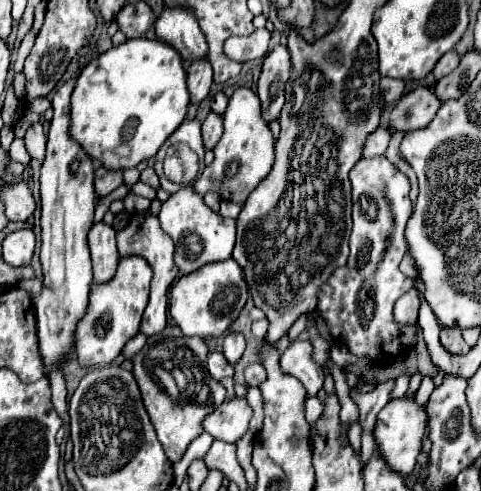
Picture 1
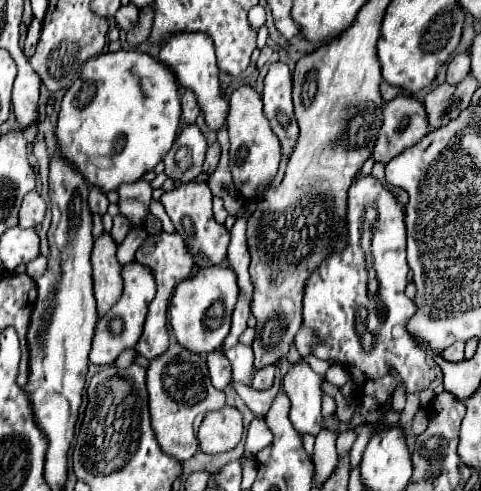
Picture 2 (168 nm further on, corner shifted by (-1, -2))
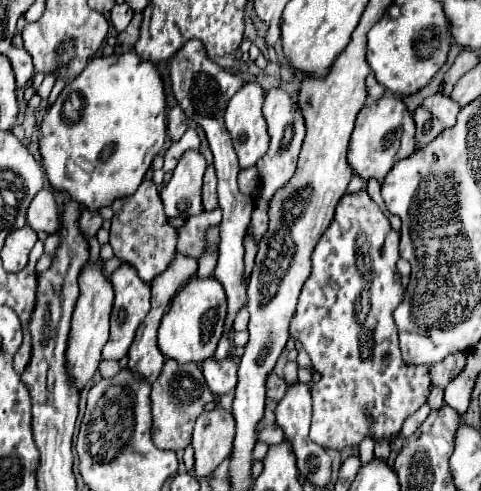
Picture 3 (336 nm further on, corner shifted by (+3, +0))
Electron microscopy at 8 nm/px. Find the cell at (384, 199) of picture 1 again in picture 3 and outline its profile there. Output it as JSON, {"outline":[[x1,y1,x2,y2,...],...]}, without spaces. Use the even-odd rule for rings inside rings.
{"outline":[[368,191,346,193,336,207,332,225,326,229,324,237,318,241,312,253,312,271,306,279,296,315,290,323,290,337,298,339,304,351,312,359,314,371,322,375,318,385,312,387,312,425,310,439,324,449,342,451,352,445,360,445,366,435,374,439,390,437,394,439,408,415,412,415,430,395,430,367,428,365,408,365,398,347,398,333,394,323,394,309,404,299,404,287,398,273,398,231,392,229,380,207,370,199],[366,303,366,317,364,317],[390,353,390,361,382,361,382,355],[362,389,394,389,394,391,422,391,428,393,362,393],[368,415,372,423,368,423]]}

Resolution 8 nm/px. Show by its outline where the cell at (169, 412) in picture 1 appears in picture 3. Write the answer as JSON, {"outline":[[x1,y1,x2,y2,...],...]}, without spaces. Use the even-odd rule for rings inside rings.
{"outline":[[168,359,164,363,158,379,152,383,150,401,152,401,152,415,154,415,152,439,154,439,156,447,178,451,178,449,186,449,190,445,194,421,202,413,204,405,214,401,214,395,204,381,200,365,180,365,178,361]]}

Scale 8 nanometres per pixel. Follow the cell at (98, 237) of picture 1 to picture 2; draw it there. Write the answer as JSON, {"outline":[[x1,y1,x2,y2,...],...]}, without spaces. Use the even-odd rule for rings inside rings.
{"outline":[[102,235,96,239,92,249,92,277,94,277,94,297,98,303,98,315,106,315,106,311,120,299,122,295,122,277,120,263,116,261,116,243,110,235]]}

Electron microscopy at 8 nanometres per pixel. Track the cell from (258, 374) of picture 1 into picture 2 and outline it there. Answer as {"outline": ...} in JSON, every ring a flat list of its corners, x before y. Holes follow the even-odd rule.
{"outline":[[270,365,270,367,264,367,260,369,254,379,252,379,252,387,254,389,270,389,274,385,274,377,276,377,276,369]]}

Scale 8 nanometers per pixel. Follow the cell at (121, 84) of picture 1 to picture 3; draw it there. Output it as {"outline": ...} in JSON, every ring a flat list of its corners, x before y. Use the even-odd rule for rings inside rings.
{"outline":[[134,51,130,53,122,53,122,55,110,55,110,57,94,57,88,61,88,65,84,67,84,71,68,85,70,93,60,93,60,97,56,99,56,103,50,107,50,111,46,111,42,127,40,127,40,153,42,153,42,165,44,171,48,175,48,181,54,189,58,191,66,191,70,193,70,197,74,201,78,201,82,207,88,209,100,209,104,205,110,205,114,201,114,197,122,197,126,193,134,193,140,185,140,181,144,179,144,173,148,171,148,167,152,165,152,159,160,153,160,149,166,143,168,137,168,127,166,127,166,95,164,95,164,83,160,79,158,69,154,67,152,61,144,61,142,57,138,57]]}

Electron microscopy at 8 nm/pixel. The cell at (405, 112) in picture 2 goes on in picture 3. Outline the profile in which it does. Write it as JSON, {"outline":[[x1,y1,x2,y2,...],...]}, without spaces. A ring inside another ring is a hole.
{"outline":[[384,95,378,101,368,101,356,119,348,149,348,163,352,165,354,173,358,173,362,179,376,177,378,181,382,181,396,161,408,157,416,149,414,133,416,127,412,113,406,109,400,97]]}

